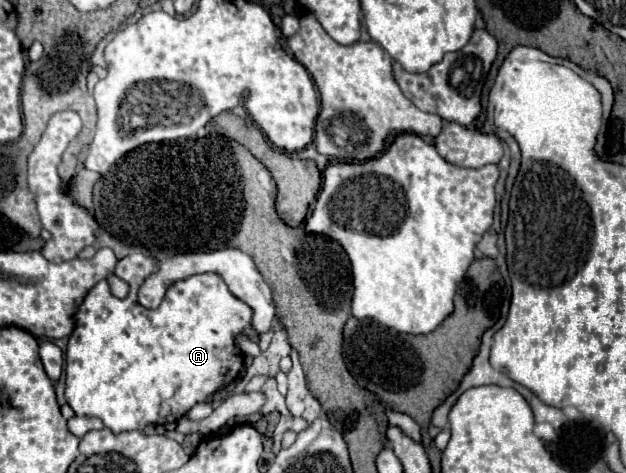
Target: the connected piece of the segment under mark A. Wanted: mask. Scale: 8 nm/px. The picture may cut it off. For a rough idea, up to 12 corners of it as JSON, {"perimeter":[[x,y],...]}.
{"perimeter":[[128,254],[72,314],[66,402],[116,434],[236,380],[252,308],[216,272],[136,302]]}

